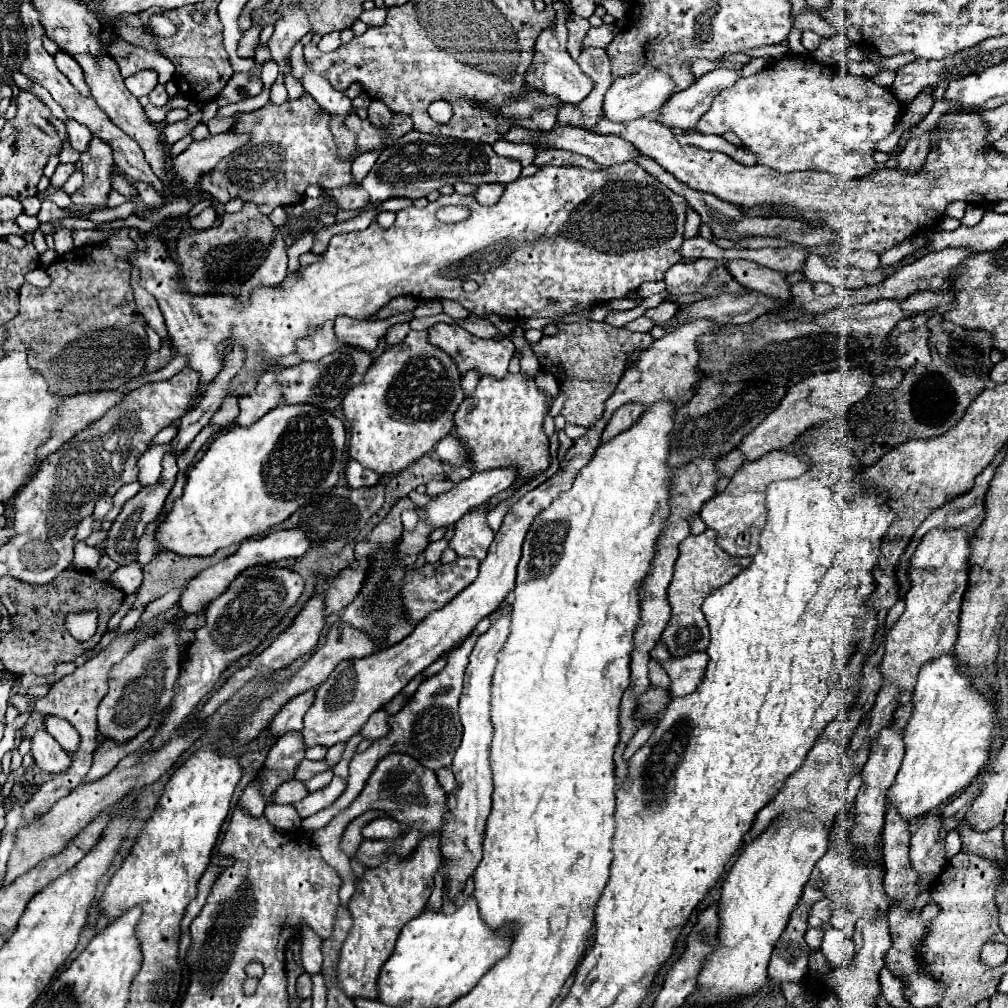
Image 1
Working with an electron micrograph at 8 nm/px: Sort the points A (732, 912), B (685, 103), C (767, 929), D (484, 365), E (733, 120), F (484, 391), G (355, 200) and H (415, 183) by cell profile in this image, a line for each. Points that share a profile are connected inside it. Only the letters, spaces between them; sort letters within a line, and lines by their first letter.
A C
B
D
E
F
G
H

